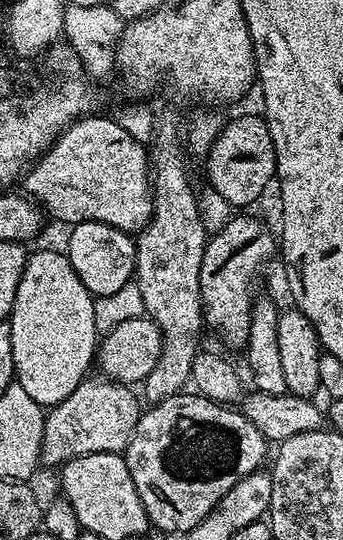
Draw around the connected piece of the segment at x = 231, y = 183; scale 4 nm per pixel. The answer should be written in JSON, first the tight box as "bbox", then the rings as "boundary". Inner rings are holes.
{"bbox":[204,116,276,210],"boundary":[[[238,116],[235,120],[226,120],[221,125],[218,135],[210,144],[204,156],[206,161],[206,180],[210,188],[226,204],[242,210],[245,204],[258,200],[262,191],[275,179],[276,150],[272,142],[272,134],[268,130],[265,119],[258,116]]]}

